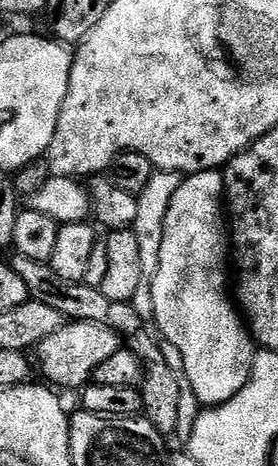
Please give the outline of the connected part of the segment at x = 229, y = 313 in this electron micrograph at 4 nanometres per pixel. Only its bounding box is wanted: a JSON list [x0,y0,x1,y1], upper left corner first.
[150,170,256,408]

